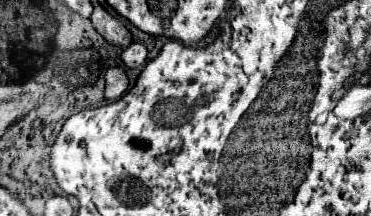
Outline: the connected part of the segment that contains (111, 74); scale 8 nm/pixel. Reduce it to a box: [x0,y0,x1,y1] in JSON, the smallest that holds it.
[106,67,128,99]

